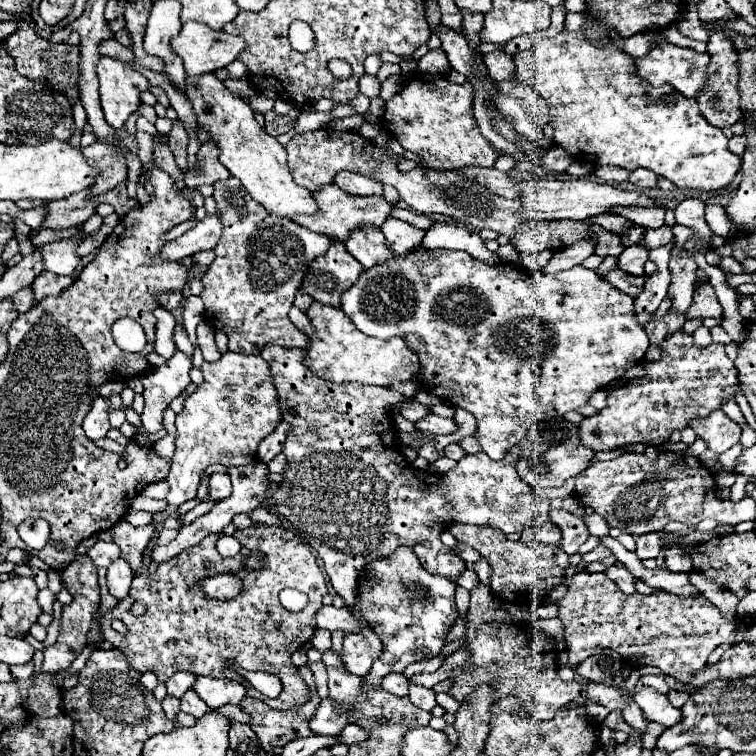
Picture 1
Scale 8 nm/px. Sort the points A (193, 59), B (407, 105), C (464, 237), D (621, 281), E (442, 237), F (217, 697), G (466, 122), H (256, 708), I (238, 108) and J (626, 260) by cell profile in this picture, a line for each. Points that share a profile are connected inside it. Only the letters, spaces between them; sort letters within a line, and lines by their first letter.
A
B G
C E
D
F
H
I
J

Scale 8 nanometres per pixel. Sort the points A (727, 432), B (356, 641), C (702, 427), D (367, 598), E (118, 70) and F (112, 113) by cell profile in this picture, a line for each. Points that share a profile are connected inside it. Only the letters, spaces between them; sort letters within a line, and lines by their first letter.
A C
B
D
E F

